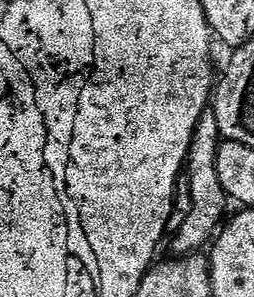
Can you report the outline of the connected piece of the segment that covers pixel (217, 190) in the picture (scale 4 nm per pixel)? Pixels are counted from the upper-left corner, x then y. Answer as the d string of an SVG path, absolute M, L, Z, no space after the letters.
M207 110L196 126L190 153L186 155L184 179L188 182L188 190L192 190L192 210L188 210L188 218L180 225L180 230L173 233L171 240L174 241L170 248L175 257L201 253L213 241L227 219L228 197L224 186L220 186L220 174L216 174L216 154L221 140L216 114Z

